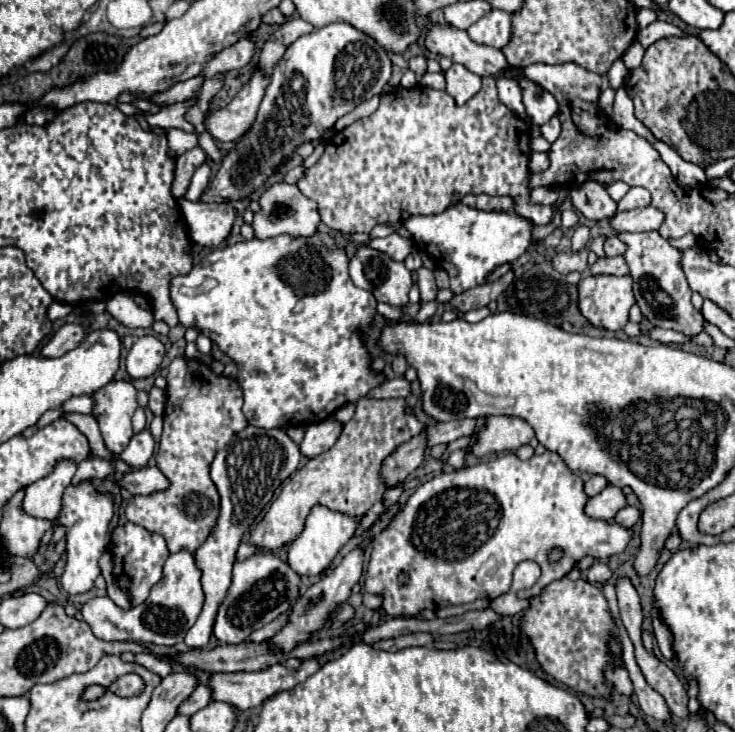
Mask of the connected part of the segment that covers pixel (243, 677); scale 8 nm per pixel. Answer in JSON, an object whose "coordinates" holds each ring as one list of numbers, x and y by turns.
{"coordinates":[[304,660,300,670,288,670,284,668,282,664,274,664,272,668,268,670,262,670,262,672,234,672,234,674,214,674,212,680,210,680,210,688,212,688,212,698,218,700,218,702,228,702,240,710,248,710,248,708,256,708,260,706,266,698,274,696,276,692,282,692,282,690,288,690,288,688,294,688,296,684,304,682,308,676,312,676,314,672,318,672,320,664,318,660]]}

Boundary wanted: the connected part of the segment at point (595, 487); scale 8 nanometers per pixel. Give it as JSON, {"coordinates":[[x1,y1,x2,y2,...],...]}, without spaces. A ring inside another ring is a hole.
{"coordinates":[[596,474,596,476,590,476,590,478,584,482,584,492,586,492,586,496,592,498,592,496,600,494,606,486,608,486,608,480,606,480,604,476]]}

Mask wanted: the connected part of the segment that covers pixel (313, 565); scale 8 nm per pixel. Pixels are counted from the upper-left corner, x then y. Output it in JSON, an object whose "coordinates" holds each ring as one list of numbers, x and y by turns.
{"coordinates":[[314,506,310,516,306,518,304,532,292,542,292,546,288,550,288,564,300,576,320,574,332,562,332,558,338,554,338,550,352,538,358,522,360,522,360,518,350,518,350,516,340,514,340,512,332,512,324,506]]}

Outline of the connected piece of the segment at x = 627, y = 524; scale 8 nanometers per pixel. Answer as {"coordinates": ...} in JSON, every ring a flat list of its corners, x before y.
{"coordinates":[[626,506,616,514,614,520,616,520,616,524,620,524,624,528,634,528,638,524,638,520,640,520,640,510,634,508,634,506]]}

